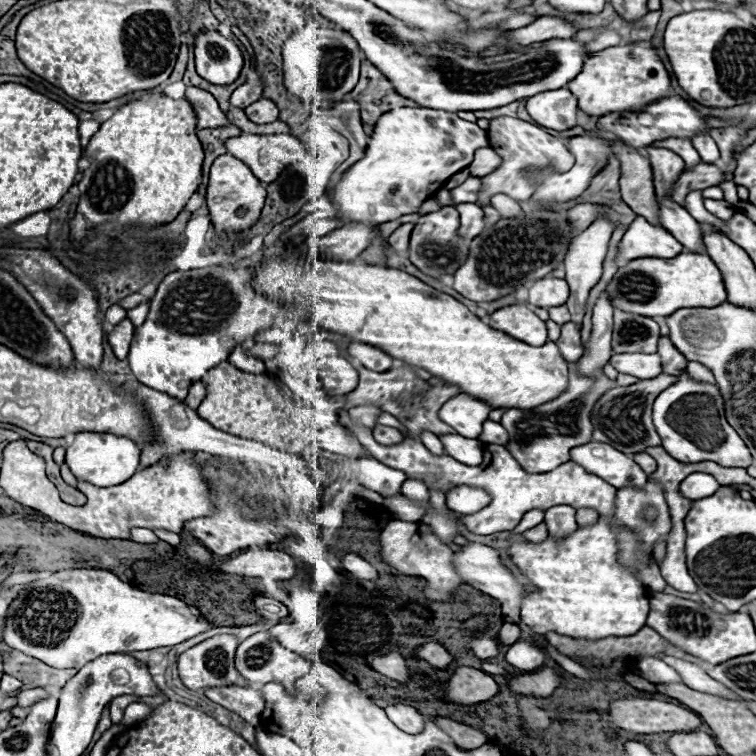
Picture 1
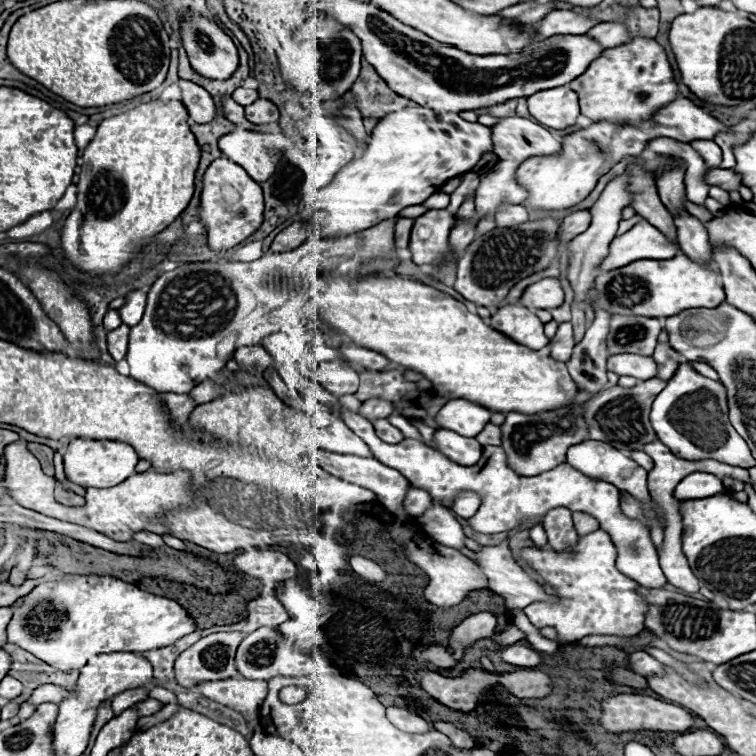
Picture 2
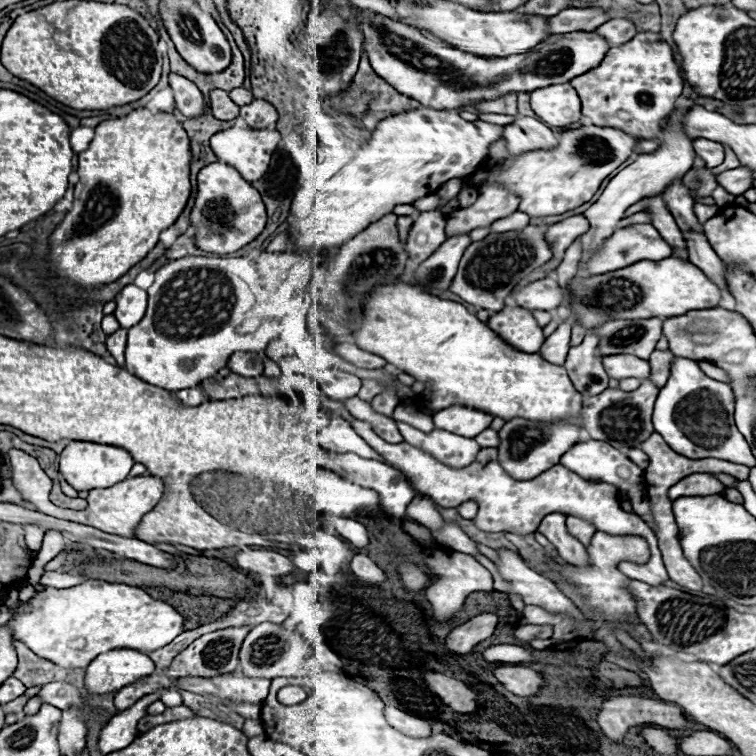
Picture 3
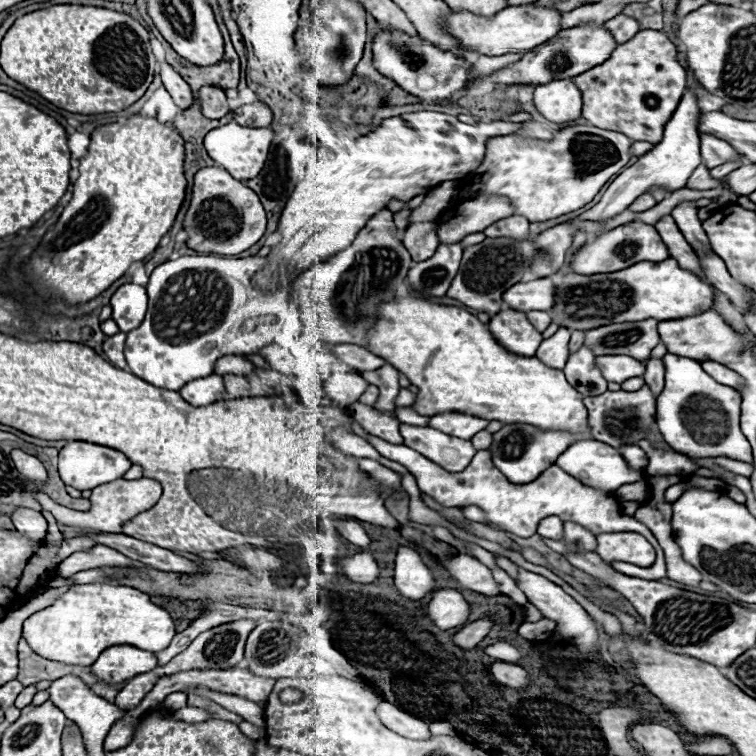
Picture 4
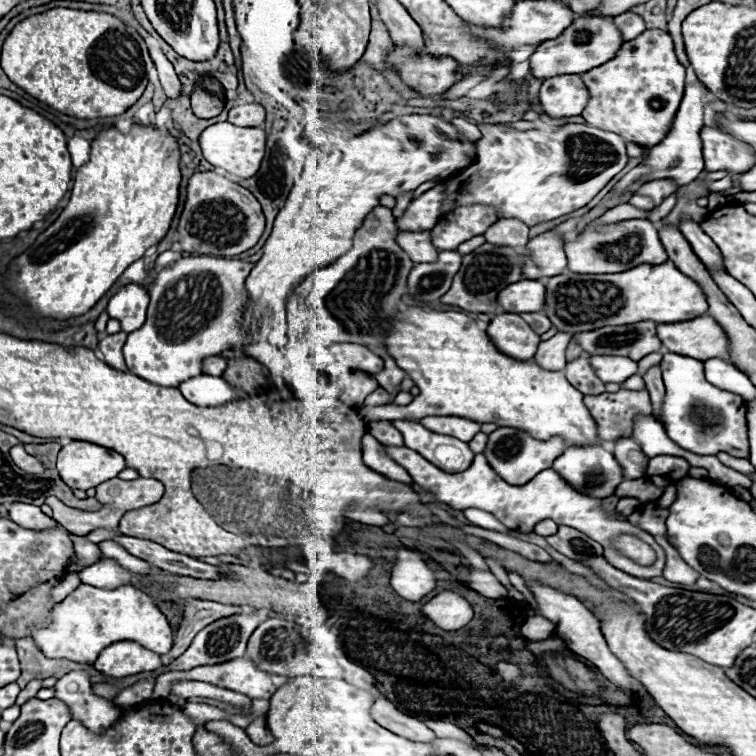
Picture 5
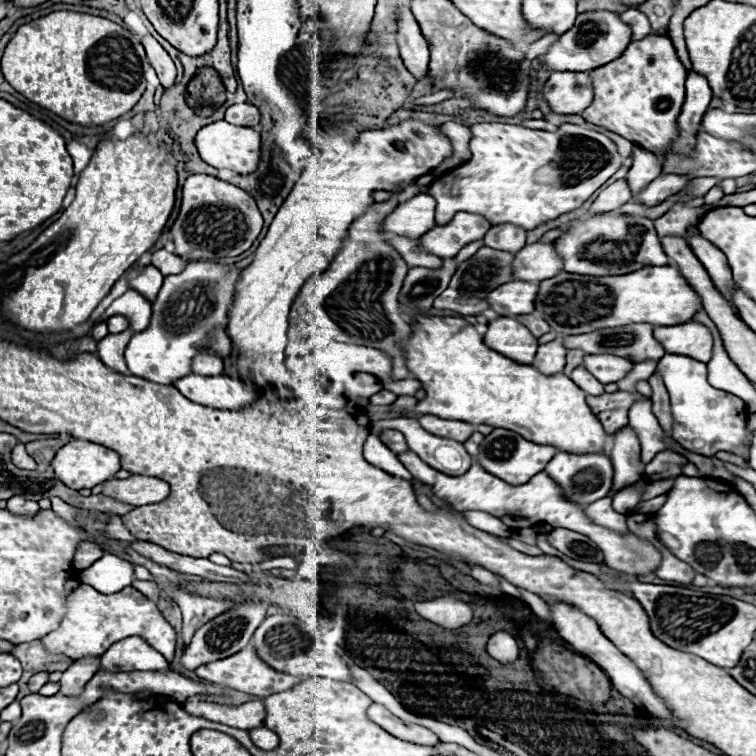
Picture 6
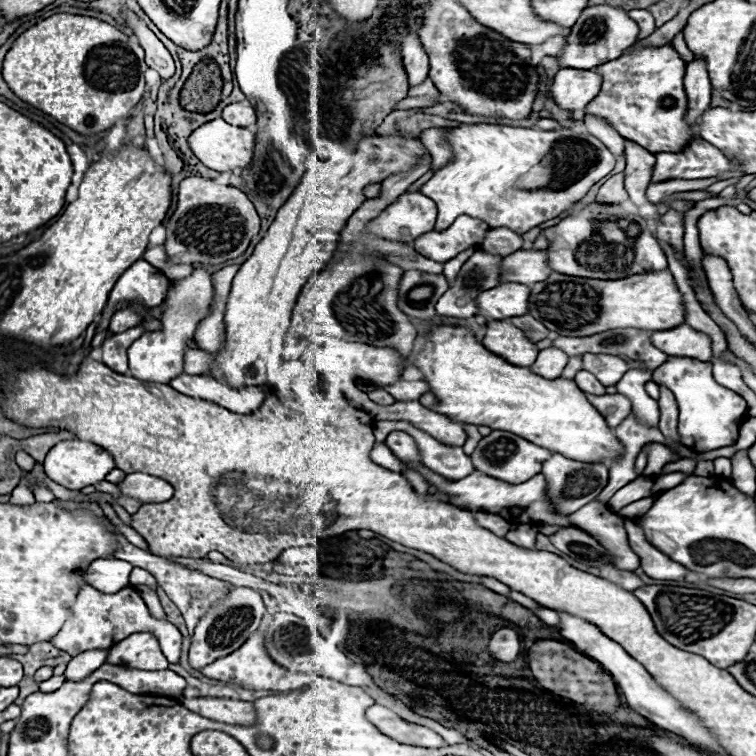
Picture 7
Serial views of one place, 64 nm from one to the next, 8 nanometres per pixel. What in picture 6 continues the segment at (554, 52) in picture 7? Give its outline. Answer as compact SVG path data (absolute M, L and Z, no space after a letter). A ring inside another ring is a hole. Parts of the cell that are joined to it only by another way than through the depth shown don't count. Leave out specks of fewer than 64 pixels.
M548 34L542 37L540 40L529 44L527 50L524 52L524 59L533 60L539 55L545 54L549 47L559 39L559 35Z

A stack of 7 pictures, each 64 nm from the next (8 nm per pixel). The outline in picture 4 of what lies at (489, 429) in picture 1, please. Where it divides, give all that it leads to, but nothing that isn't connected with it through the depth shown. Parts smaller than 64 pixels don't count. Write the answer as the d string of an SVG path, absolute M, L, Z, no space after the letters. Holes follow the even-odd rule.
M486 430L478 432L478 434L472 438L472 446L474 446L476 450L486 450L490 444L492 444L492 434L486 432Z

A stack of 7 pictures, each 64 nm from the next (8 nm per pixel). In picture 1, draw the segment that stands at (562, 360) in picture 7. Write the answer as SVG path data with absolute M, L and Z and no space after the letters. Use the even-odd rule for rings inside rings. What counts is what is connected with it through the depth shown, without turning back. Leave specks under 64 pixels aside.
M566 322L560 326L560 338L556 340L556 346L566 362L576 362L576 358L580 358L582 346L580 346L580 330L576 328L576 324Z

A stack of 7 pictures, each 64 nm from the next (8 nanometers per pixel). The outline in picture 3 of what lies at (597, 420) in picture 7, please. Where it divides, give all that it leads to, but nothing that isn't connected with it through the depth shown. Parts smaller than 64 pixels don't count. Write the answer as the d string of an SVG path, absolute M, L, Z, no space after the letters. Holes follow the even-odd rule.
M378 286L366 296L362 312L362 320L352 326L356 332L356 344L372 354L380 354L388 364L424 384L424 390L418 398L420 412L424 414L434 414L436 410L444 410L446 406L460 404L472 406L474 410L484 410L486 414L504 420L532 418L554 422L580 420L582 416L582 394L572 386L562 366L546 362L540 354L524 354L520 350L514 350L458 302L432 296L420 286Z

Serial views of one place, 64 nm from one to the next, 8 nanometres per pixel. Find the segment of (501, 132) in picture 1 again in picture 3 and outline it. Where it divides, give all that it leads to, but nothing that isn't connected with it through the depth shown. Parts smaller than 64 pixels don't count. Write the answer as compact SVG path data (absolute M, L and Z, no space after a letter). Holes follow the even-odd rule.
M520 116L512 124L508 124L502 136L508 144L510 154L522 154L528 150L556 146L554 132L544 122L528 116ZM502 186L478 188L478 200L468 208L458 208L446 216L446 238L470 234L476 228L490 226L498 218L506 218L518 208L520 198Z

